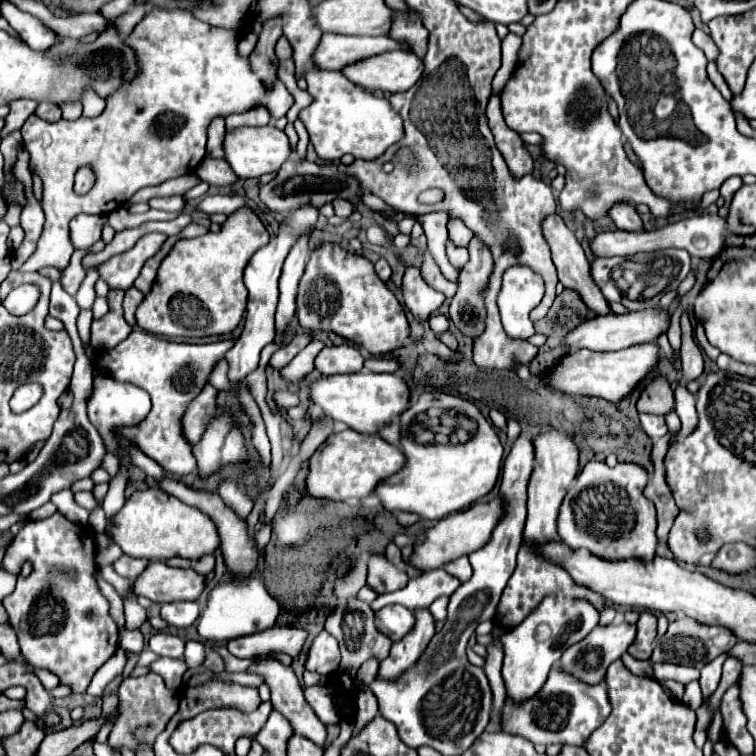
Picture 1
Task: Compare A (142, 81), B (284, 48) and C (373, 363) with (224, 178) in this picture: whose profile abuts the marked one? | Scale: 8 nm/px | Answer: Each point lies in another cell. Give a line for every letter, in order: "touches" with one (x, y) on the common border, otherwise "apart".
A: touches (198, 165)
B: apart
C: apart

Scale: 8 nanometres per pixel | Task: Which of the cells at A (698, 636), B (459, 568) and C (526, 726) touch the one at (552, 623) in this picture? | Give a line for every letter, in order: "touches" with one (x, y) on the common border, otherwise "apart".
A: apart
B: apart
C: touches (537, 692)

